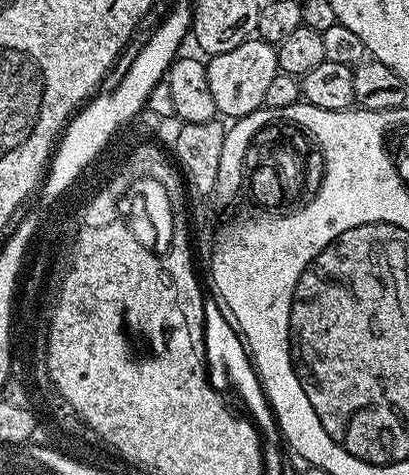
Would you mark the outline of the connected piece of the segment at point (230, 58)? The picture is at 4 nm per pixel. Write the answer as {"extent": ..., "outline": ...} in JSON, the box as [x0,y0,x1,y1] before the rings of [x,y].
{"extent":[205,38,280,118],"outline":[[[261,38],[245,40],[232,50],[224,50],[224,54],[210,56],[205,65],[212,99],[216,102],[219,113],[223,117],[230,116],[229,118],[247,116],[263,107],[268,86],[280,75],[277,47]]]}

